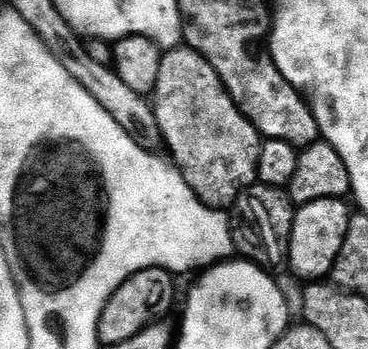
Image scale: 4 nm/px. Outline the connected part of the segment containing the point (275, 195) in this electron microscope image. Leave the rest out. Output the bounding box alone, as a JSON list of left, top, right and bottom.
[232,183,295,270]

